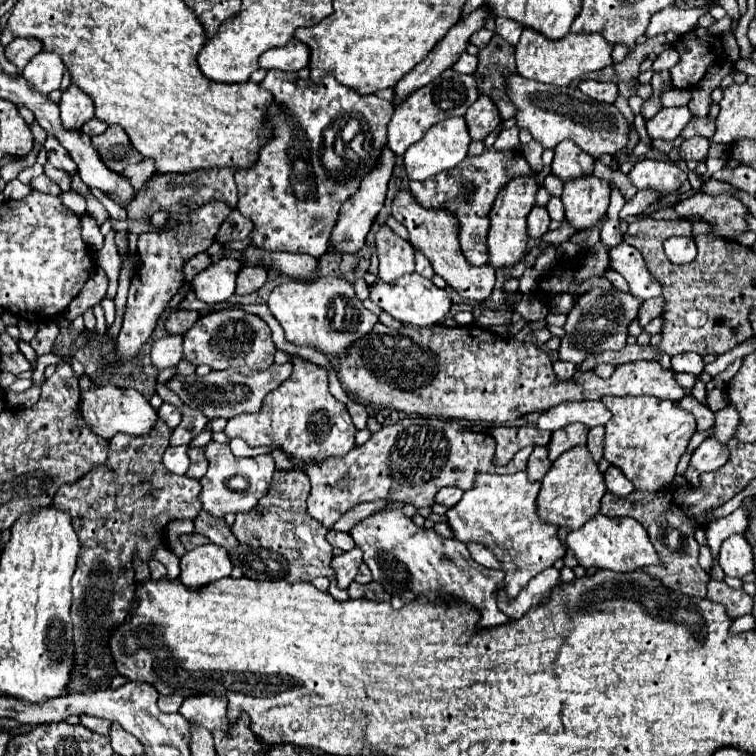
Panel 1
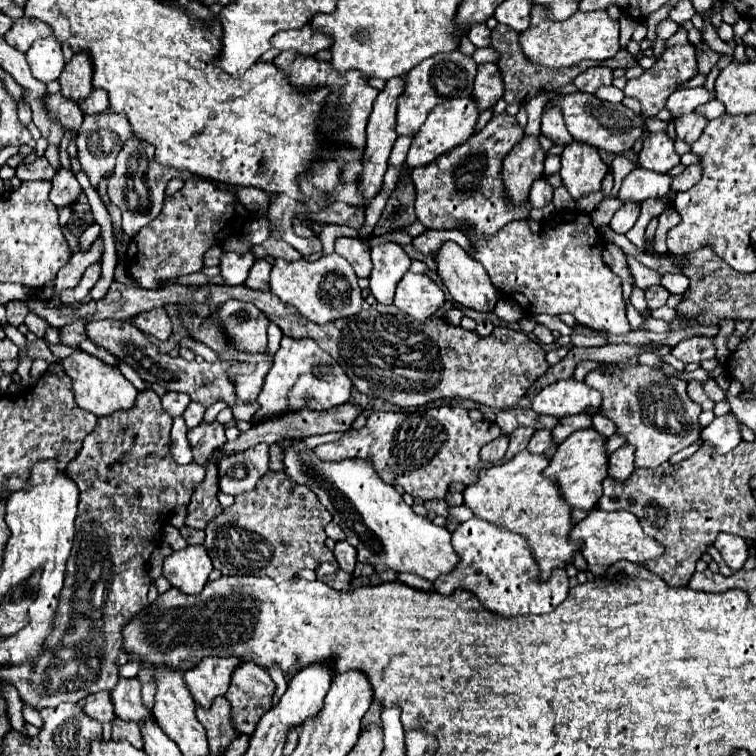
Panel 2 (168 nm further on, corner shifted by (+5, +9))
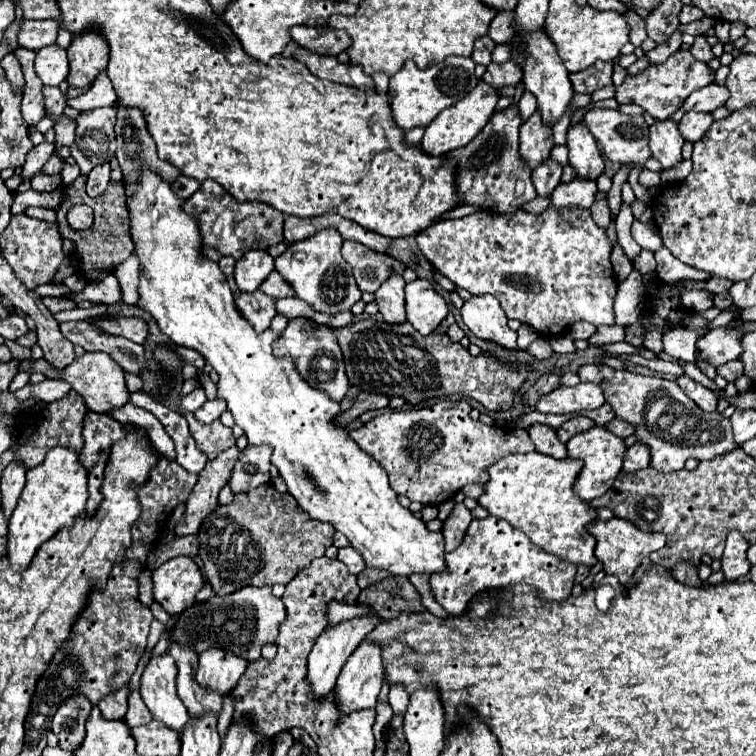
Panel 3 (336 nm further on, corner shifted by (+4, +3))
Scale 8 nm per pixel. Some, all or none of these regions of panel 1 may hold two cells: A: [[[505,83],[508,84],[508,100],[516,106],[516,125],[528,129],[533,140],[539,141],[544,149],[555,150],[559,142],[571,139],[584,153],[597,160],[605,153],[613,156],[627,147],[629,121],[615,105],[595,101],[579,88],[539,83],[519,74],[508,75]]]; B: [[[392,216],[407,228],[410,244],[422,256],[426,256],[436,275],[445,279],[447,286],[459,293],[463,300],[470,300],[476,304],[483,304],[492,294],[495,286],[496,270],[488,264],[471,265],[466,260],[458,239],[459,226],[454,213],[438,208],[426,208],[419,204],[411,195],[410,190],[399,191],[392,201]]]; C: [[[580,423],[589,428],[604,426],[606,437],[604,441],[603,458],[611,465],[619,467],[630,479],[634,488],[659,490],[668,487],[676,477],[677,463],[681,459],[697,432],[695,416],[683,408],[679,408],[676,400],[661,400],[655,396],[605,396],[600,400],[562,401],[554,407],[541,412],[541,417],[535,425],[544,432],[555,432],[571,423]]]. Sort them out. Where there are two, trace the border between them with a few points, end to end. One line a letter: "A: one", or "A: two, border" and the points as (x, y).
A: one
B: one
C: two, border (600, 400), (611, 414), (604, 425)

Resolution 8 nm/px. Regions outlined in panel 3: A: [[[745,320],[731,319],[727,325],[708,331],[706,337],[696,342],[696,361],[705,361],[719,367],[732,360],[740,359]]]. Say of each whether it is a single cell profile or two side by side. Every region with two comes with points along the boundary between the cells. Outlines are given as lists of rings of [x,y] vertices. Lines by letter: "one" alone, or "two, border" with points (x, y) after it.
A: one

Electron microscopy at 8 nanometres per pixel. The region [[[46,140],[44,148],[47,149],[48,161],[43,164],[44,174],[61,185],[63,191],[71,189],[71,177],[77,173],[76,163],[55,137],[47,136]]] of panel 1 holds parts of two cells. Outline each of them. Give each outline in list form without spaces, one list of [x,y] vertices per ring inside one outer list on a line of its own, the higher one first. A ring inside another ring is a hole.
[[[47,136],[44,148],[47,149],[48,163],[51,163],[53,167],[62,169],[63,172],[67,172],[68,176],[75,176],[77,173],[77,165],[69,153],[66,152],[57,139],[53,136]]]
[[[45,162],[44,164],[44,174],[47,177],[50,177],[51,180],[55,181],[58,185],[61,185],[60,189],[71,189],[71,180],[72,178],[68,176],[67,172],[63,172],[62,169],[57,169],[57,167],[53,167],[51,163]]]

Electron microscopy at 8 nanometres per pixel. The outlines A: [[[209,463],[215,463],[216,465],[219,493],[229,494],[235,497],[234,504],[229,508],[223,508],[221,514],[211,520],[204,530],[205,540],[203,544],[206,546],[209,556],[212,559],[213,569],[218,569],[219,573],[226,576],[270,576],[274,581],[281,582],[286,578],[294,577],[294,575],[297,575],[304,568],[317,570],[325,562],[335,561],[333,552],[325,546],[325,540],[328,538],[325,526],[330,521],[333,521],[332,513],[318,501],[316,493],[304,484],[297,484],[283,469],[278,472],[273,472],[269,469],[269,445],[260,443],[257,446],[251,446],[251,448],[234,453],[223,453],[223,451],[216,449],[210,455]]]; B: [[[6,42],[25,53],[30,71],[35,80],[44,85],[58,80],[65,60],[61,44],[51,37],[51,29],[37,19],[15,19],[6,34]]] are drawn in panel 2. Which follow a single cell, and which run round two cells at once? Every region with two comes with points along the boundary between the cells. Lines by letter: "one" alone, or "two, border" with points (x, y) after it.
A: two, border (269, 469), (249, 491), (239, 493), (235, 497)
B: two, border (50, 37), (37, 39), (24, 52)

